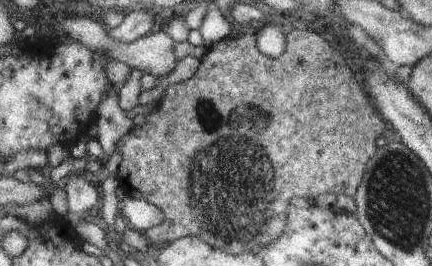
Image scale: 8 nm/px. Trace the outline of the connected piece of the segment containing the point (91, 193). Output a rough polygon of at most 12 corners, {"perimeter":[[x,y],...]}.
{"perimeter":[[69,174],[63,186],[74,229],[94,203],[97,189],[82,174]]}

